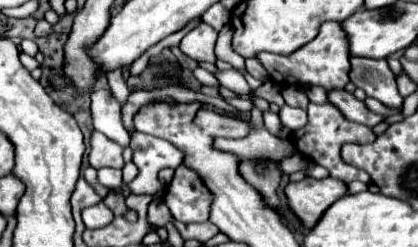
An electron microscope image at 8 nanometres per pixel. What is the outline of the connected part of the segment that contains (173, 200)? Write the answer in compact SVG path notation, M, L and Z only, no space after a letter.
M186 166L174 170L174 178L166 188L164 202L178 222L206 222L210 212L210 192L198 174Z

